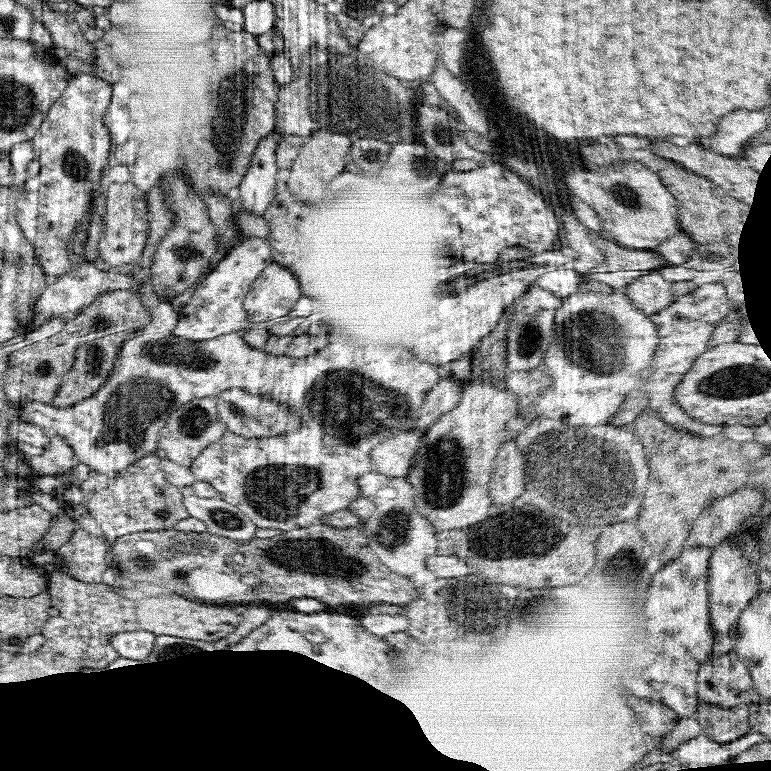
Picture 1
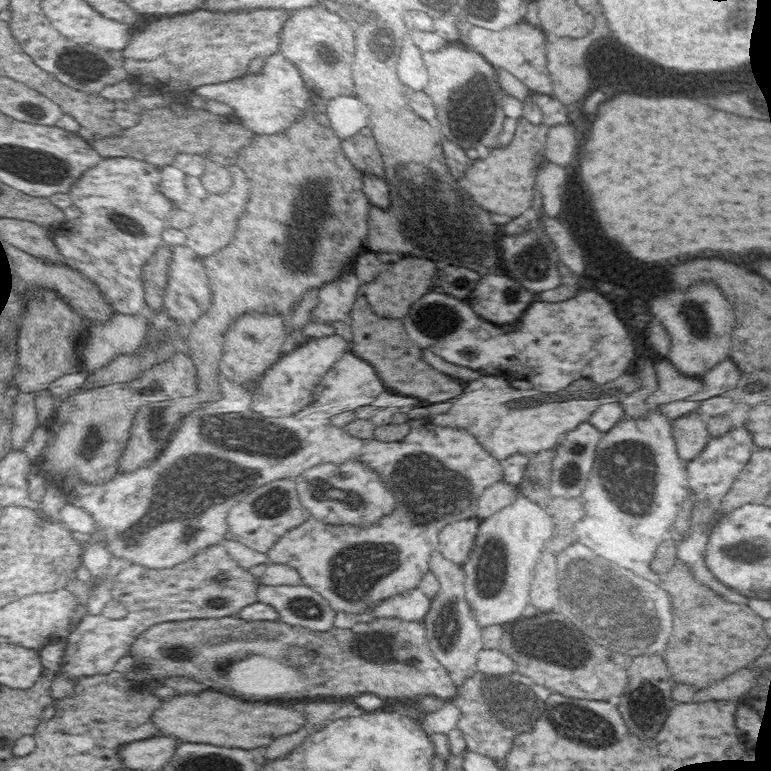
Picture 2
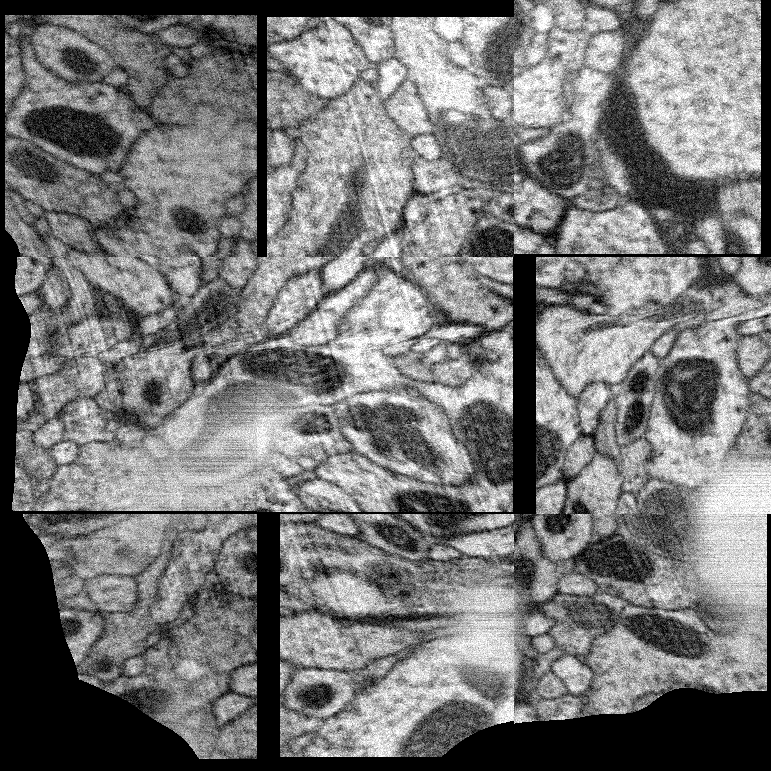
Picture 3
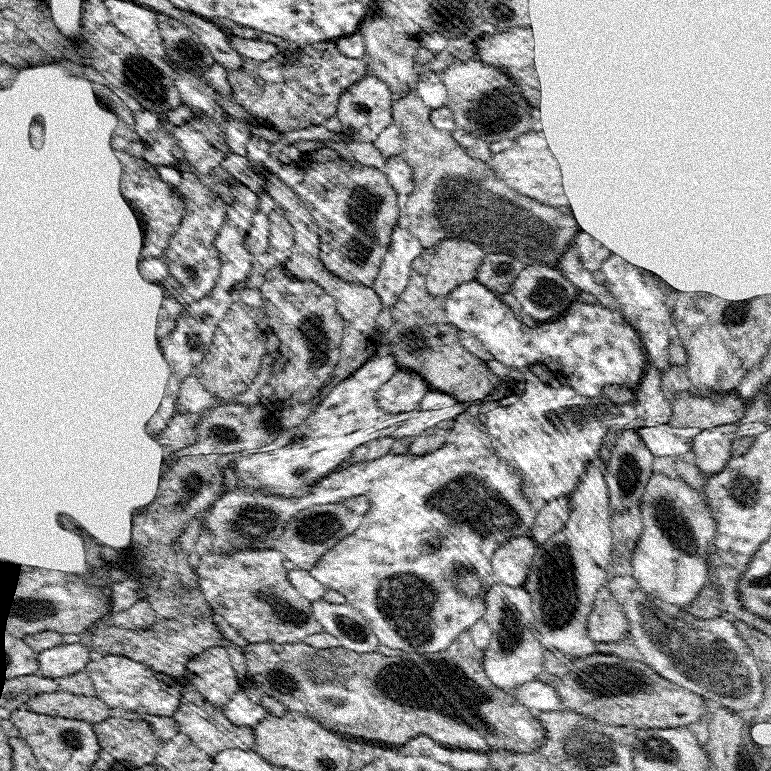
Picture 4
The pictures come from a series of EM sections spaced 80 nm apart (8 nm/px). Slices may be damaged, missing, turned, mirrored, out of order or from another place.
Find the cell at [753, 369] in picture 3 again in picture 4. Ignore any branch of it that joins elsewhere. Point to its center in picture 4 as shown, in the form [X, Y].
[711, 450]

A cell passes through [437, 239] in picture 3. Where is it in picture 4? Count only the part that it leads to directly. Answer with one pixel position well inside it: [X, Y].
[453, 262]

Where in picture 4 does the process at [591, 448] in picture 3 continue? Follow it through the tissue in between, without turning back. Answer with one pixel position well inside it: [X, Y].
[553, 517]

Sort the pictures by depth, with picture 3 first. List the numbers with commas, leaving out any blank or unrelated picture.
3, 2, 1, 4

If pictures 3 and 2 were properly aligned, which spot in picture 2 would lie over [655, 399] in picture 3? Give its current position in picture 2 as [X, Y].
[590, 472]

